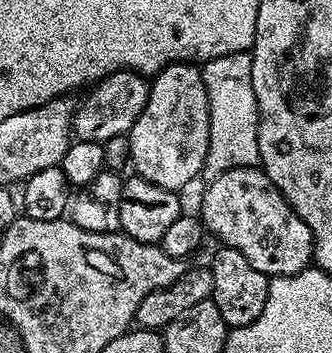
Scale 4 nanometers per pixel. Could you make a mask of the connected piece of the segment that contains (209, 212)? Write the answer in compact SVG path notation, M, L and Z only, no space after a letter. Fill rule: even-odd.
M252 166L232 168L216 176L216 180L206 182L204 188L206 191L202 194L202 210L200 209L202 225L211 235L215 234L219 238L222 246L236 248L236 252L240 252L240 256L244 256L244 260L248 260L248 264L256 268L256 272L264 272L270 278L279 278L292 276L311 265L314 257L314 237L308 224L304 224L304 220L296 216L288 200L284 200L276 184L268 180L262 169Z

